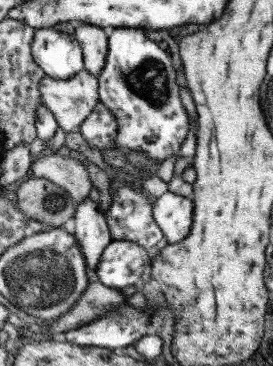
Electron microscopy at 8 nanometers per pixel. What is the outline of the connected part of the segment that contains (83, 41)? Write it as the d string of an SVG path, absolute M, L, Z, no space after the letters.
M75 24L74 39L81 48L83 69L97 76L104 68L105 56L108 52L108 32L97 26Z

